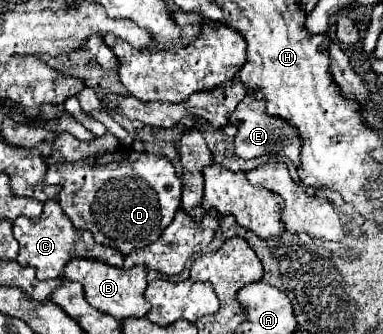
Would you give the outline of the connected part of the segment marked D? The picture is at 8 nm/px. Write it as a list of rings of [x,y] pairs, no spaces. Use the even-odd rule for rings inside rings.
[[[132,147],[82,159],[76,165],[54,163],[46,173],[46,183],[60,185],[60,205],[78,229],[88,229],[96,243],[114,247],[122,255],[154,243],[180,209],[182,183],[172,163],[164,155],[134,151]]]

